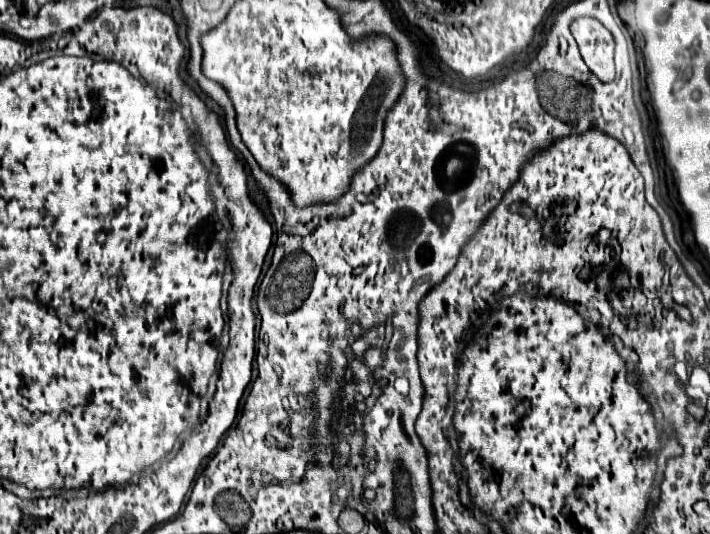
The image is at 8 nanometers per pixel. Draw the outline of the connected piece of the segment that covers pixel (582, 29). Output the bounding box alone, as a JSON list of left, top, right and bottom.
[570,16,614,72]

